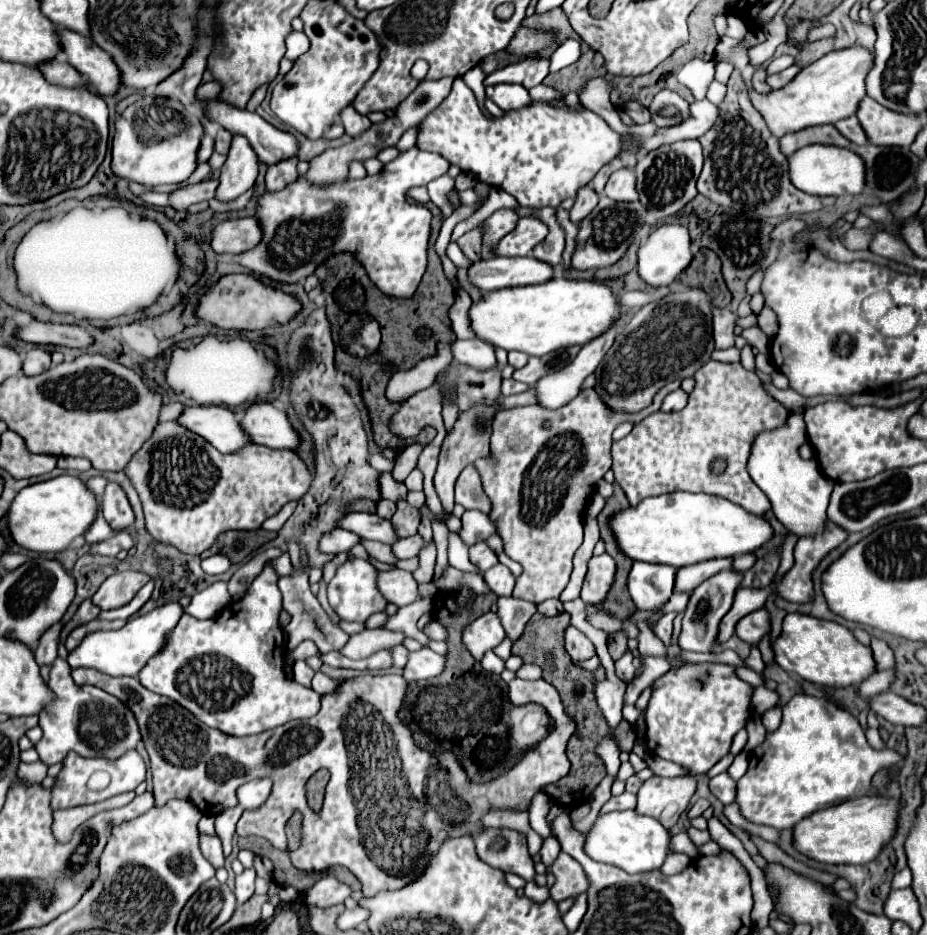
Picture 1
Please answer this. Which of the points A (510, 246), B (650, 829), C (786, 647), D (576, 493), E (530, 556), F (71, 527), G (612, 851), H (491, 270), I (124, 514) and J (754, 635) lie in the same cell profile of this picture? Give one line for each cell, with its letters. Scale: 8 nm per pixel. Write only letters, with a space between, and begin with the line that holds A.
A
B G
C
D E
F
H
I
J

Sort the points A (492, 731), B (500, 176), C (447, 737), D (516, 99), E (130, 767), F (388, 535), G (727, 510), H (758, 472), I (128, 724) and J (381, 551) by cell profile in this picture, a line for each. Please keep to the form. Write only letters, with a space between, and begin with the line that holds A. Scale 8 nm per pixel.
A C
B
D
E
F
G
H
I
J

